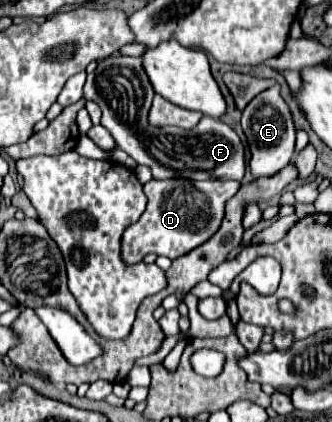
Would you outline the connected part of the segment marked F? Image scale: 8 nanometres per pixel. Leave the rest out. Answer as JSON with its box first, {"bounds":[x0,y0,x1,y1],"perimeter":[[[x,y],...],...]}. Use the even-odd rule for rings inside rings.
{"bounds":[84,55,246,181],"perimeter":[[[112,55],[98,61],[94,73],[88,75],[84,85],[84,99],[98,103],[102,109],[102,125],[112,133],[116,145],[126,151],[136,163],[148,165],[154,179],[234,179],[242,181],[246,171],[244,145],[234,129],[230,129],[220,119],[202,117],[194,129],[180,127],[152,127],[148,125],[146,101],[154,97],[152,83],[144,73],[140,57]]]}

